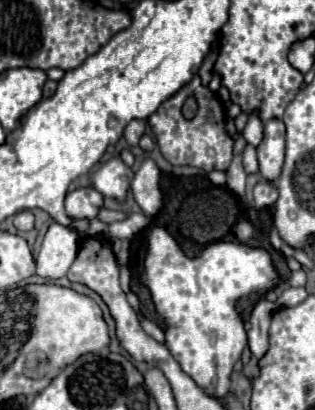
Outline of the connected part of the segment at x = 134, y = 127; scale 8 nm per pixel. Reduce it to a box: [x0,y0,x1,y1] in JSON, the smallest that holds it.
[124,120,146,146]

